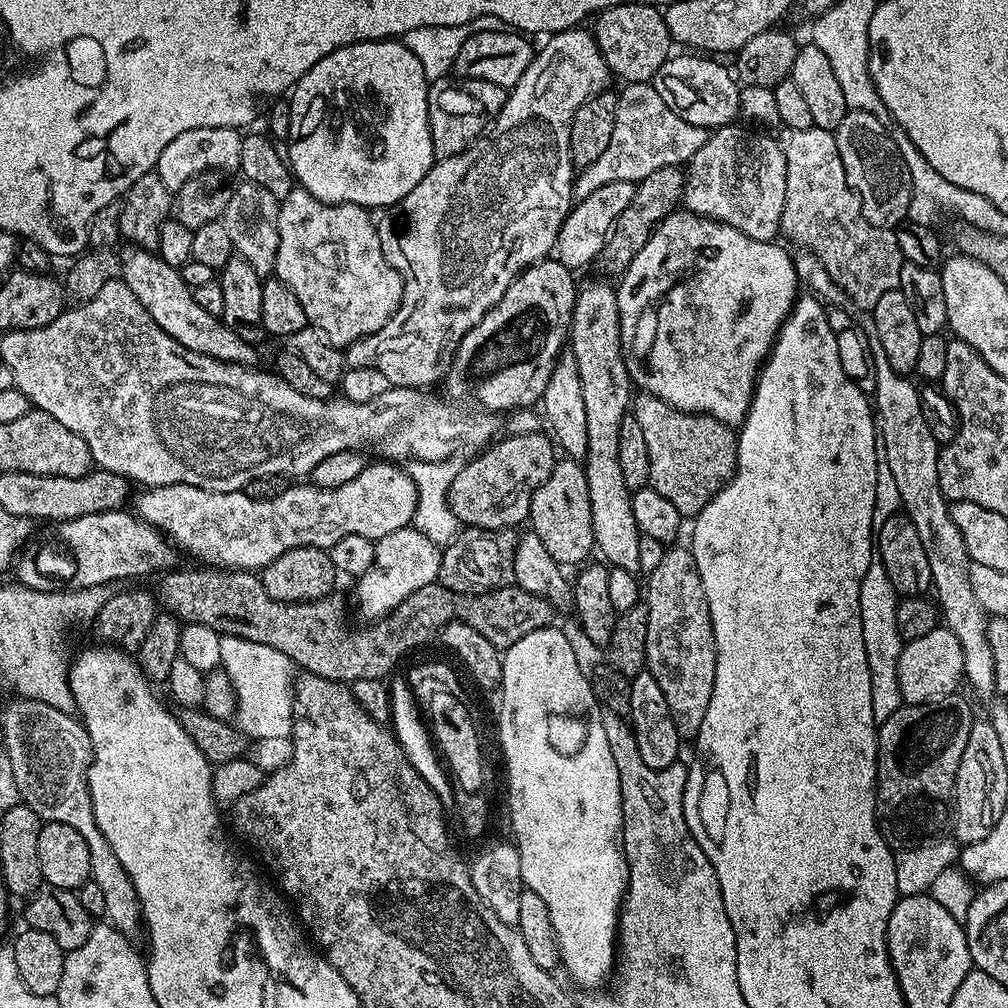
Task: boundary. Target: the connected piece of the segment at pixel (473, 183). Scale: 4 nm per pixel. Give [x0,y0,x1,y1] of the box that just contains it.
[344,26,610,389]

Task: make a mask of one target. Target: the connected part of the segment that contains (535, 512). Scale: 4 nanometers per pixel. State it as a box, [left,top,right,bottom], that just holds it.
[528,458,596,566]

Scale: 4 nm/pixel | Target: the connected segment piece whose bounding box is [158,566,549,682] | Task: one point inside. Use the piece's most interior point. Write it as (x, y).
(314, 634)

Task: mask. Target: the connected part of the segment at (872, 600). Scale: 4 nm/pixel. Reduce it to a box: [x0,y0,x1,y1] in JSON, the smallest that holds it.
[860,558,902,725]

